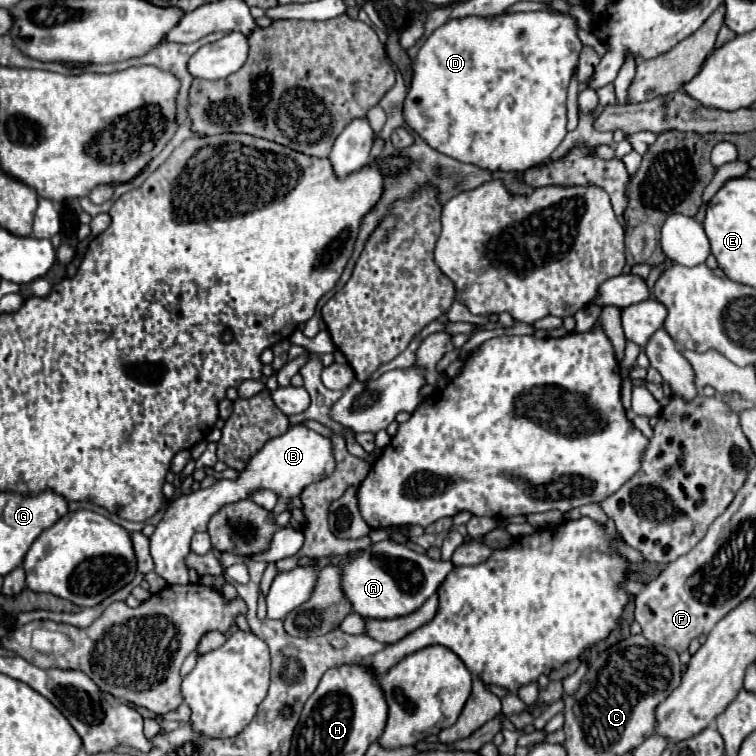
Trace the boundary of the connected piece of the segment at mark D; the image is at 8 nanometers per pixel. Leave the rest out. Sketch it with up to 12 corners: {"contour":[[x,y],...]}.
{"contour":[[568,12],[450,20],[404,102],[428,146],[488,170],[566,136]]}

